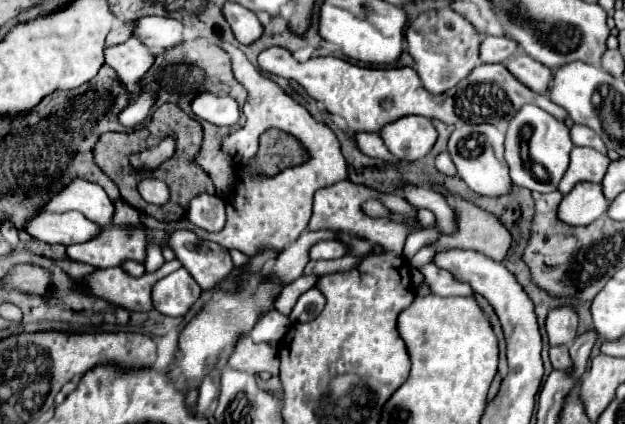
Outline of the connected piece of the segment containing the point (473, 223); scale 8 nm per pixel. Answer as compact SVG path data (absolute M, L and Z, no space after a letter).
M444 190L444 196L446 196L446 200L452 204L452 208L456 212L456 232L450 234L450 236L440 232L438 240L434 244L430 244L430 248L434 252L444 252L444 250L454 250L454 248L468 248L468 250L482 252L482 254L490 256L492 260L496 260L496 262L506 260L506 254L510 250L510 244L512 244L512 234L500 222L500 218L496 214L488 212L488 210L478 208L474 202L468 202L468 200L460 198L458 194L450 194L448 190Z

